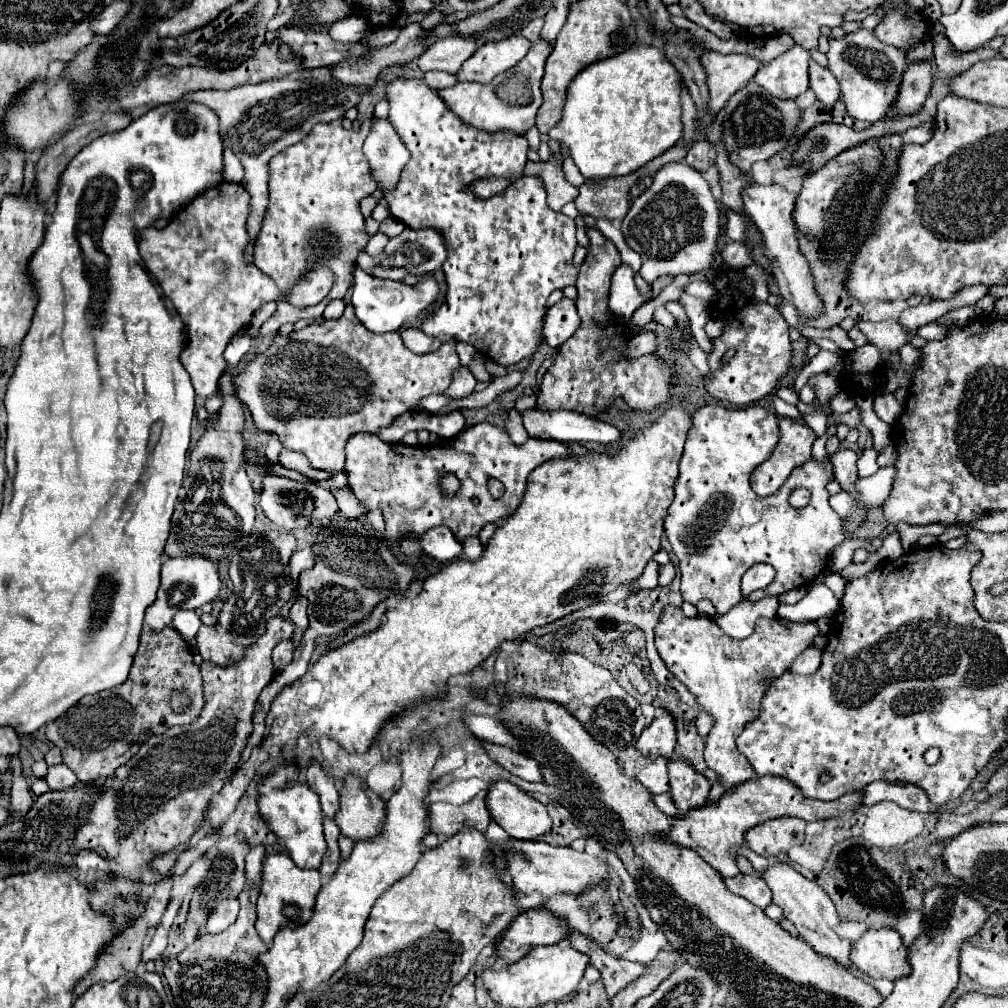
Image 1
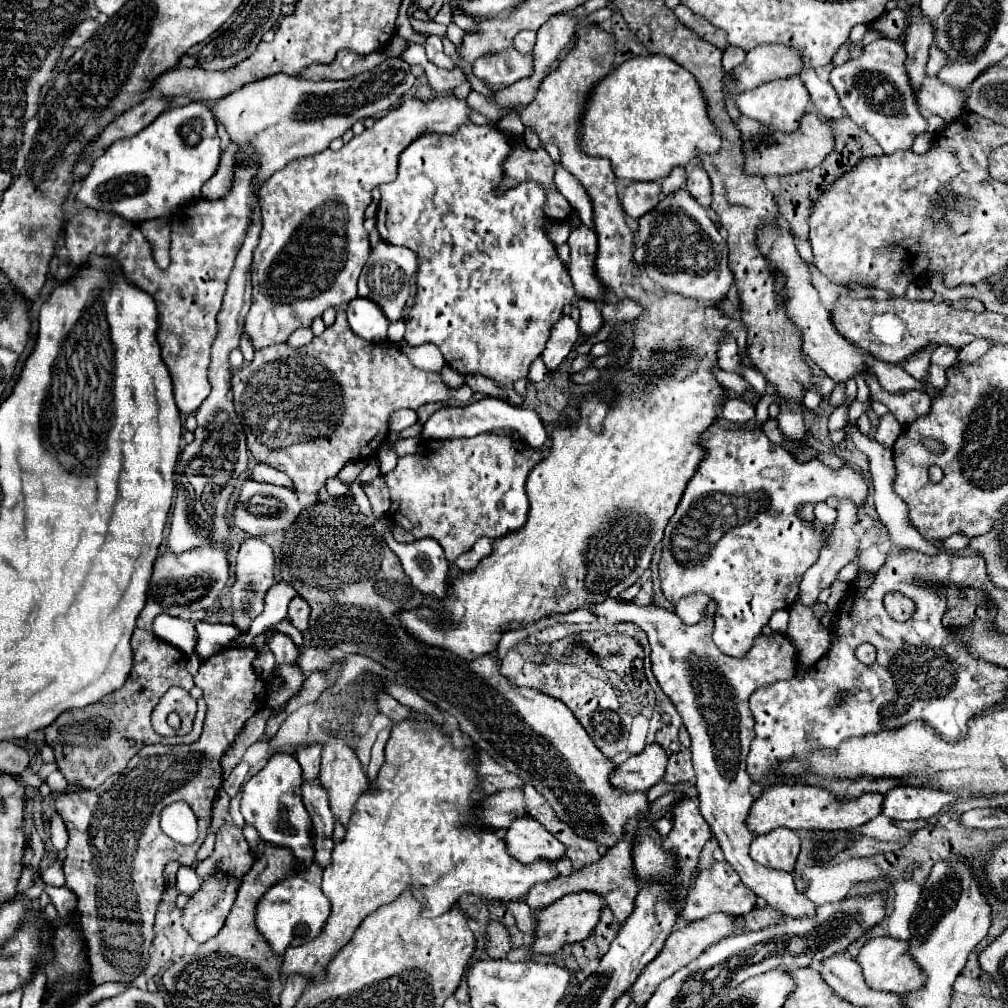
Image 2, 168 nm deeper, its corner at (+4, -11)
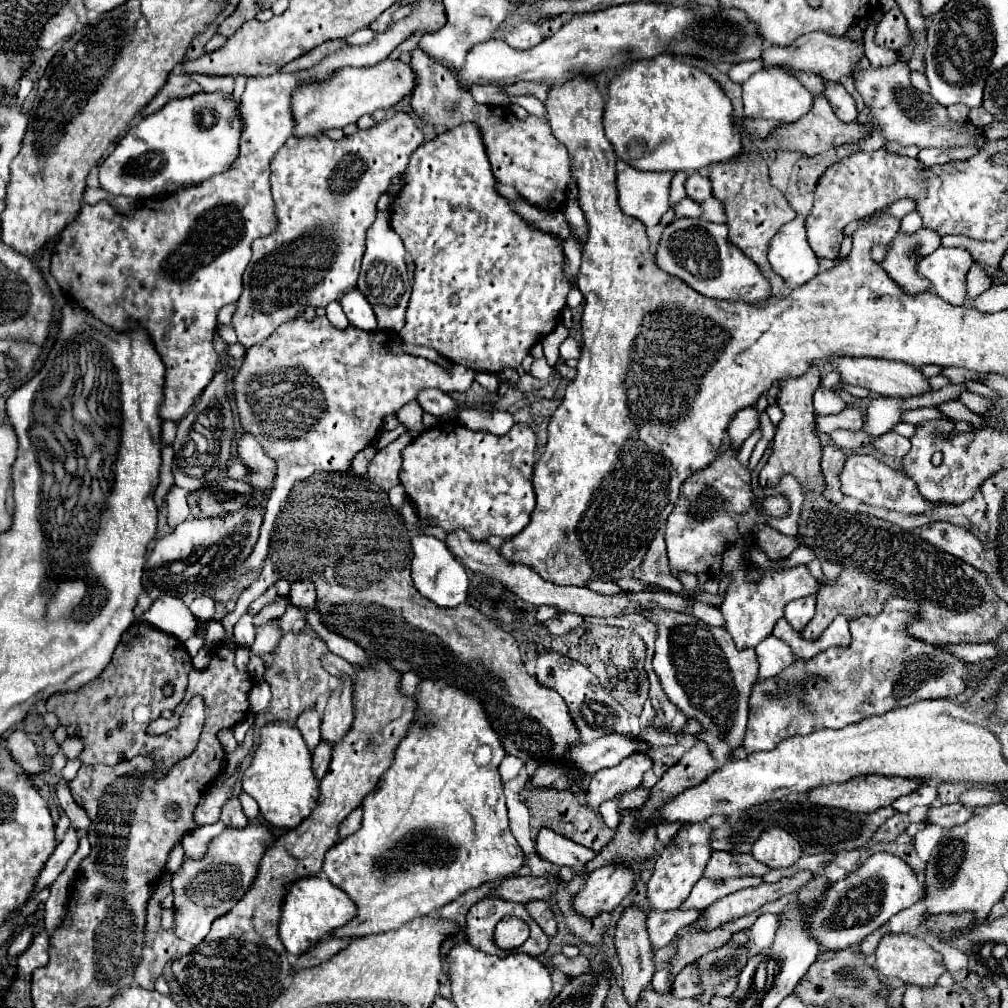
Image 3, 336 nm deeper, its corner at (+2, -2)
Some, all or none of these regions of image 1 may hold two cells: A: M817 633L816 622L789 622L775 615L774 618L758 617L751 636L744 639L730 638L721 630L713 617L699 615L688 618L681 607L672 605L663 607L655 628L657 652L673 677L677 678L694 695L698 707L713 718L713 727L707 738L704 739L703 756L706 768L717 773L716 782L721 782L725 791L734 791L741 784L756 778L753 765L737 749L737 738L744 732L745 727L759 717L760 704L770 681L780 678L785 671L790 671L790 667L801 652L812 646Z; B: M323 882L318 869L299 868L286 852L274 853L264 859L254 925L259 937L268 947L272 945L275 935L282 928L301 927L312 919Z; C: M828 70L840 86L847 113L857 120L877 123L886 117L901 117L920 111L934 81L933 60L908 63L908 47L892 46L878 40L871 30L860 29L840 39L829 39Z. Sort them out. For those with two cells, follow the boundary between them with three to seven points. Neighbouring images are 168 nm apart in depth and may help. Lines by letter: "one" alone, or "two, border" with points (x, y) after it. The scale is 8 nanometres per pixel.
A: one
B: one
C: two, border (908, 63), (902, 73), (896, 100), (887, 113), (888, 116)

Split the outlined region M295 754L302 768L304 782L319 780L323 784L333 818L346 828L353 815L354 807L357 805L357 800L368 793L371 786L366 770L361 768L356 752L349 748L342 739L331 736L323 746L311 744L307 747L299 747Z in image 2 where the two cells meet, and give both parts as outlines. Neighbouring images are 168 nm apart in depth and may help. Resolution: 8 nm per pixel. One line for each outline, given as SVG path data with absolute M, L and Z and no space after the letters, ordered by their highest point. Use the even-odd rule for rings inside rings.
M331 736L322 747L319 781L328 795L329 808L333 812L333 818L346 828L353 815L354 807L357 805L357 800L368 793L371 786L370 781L367 778L366 770L361 768L356 752L349 748L342 739Z
M320 744L299 747L295 751L297 762L302 768L302 779L304 779L304 782L319 780L322 752L323 747Z

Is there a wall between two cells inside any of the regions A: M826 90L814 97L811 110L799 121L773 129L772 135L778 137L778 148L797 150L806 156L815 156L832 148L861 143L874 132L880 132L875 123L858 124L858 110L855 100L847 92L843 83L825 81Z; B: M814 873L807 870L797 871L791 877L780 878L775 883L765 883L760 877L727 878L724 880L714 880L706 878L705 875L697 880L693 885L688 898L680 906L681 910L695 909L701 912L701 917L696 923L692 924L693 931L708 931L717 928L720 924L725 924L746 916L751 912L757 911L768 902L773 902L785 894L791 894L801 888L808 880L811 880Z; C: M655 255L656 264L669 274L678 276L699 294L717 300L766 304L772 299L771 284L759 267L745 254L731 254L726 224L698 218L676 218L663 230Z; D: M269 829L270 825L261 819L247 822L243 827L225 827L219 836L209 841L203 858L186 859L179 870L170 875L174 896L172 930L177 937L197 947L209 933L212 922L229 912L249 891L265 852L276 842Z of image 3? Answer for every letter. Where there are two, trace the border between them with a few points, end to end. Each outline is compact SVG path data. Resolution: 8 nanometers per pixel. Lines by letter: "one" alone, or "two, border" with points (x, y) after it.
A: two, border (823, 93), (830, 103), (832, 111), (843, 122), (854, 122)
B: two, border (762, 883), (728, 893), (700, 911)
C: one
D: one

